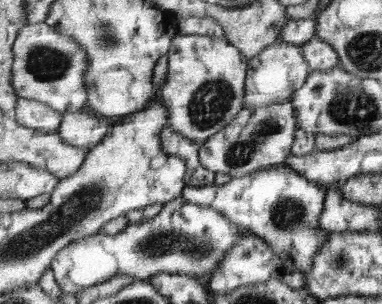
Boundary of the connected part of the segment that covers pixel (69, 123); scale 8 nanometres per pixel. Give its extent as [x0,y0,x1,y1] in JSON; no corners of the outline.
[58,113,116,148]

